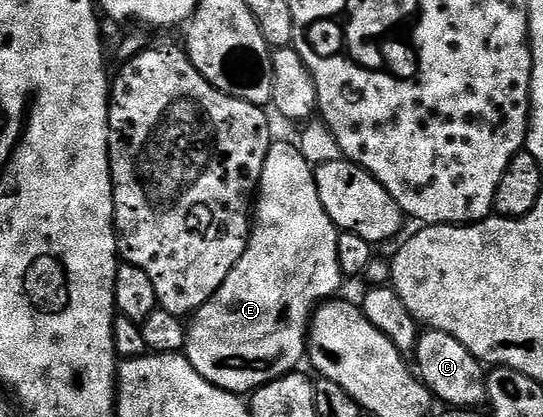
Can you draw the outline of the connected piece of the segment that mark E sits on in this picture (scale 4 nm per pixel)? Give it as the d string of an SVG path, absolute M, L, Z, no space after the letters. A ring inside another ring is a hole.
M273 141L265 156L261 176L244 256L236 260L236 268L228 272L228 280L224 280L210 299L194 311L188 322L184 351L192 368L196 368L204 380L239 396L249 395L264 384L299 369L298 361L307 357L306 336L311 314L319 304L333 299L344 283L340 260L336 260L336 240L340 231L328 212L324 212L320 192L316 192L313 167L304 160L297 145L291 141Z

